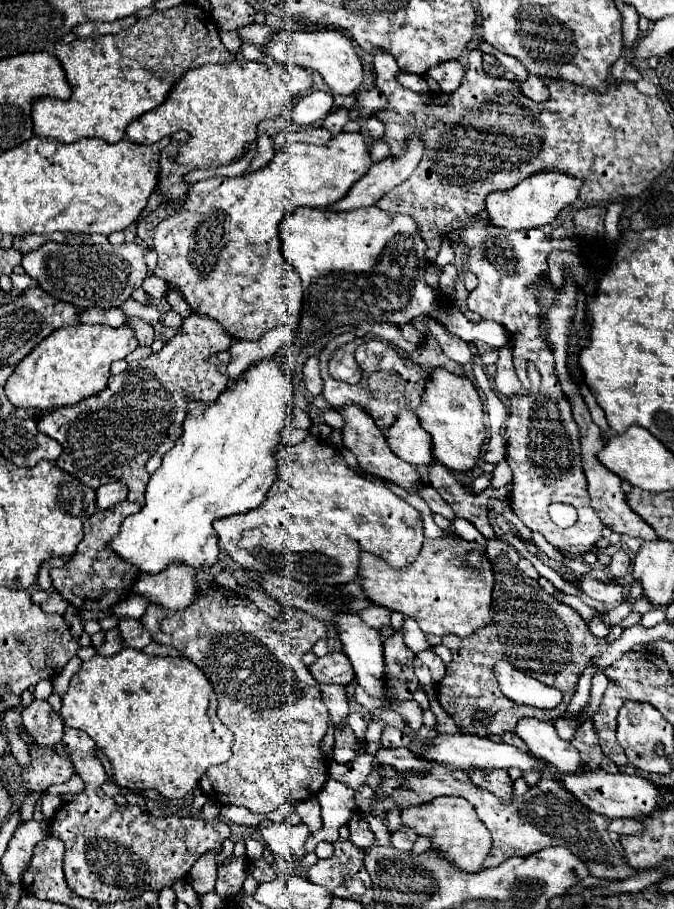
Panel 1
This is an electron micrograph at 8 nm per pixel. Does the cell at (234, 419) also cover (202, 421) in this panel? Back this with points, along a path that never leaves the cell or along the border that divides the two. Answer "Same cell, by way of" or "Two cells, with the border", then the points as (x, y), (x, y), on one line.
Same cell, by way of (220, 427)

